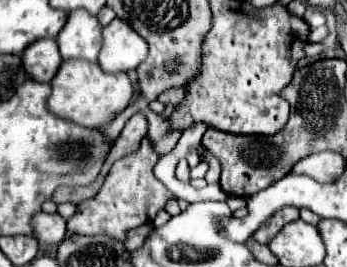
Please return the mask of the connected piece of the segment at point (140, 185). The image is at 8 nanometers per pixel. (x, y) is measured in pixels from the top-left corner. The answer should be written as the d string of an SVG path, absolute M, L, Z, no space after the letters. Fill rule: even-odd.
M149 136L143 138L141 148L135 154L125 156L123 160L119 160L111 166L111 172L105 178L105 184L101 186L99 194L77 206L77 212L67 222L67 230L73 234L83 234L83 236L107 234L107 236L123 242L127 238L129 230L153 222L155 214L159 210L163 210L169 200L175 200L171 190L167 190L153 176L153 166L159 162L159 158L161 156L157 154Z

